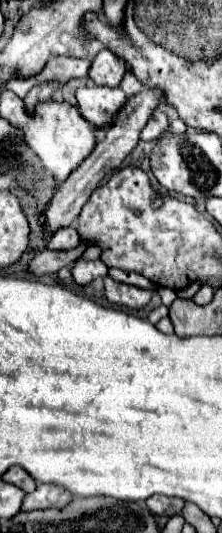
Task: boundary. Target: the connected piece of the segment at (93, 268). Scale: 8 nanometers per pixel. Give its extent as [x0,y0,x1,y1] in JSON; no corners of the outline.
[72,259,108,285]

